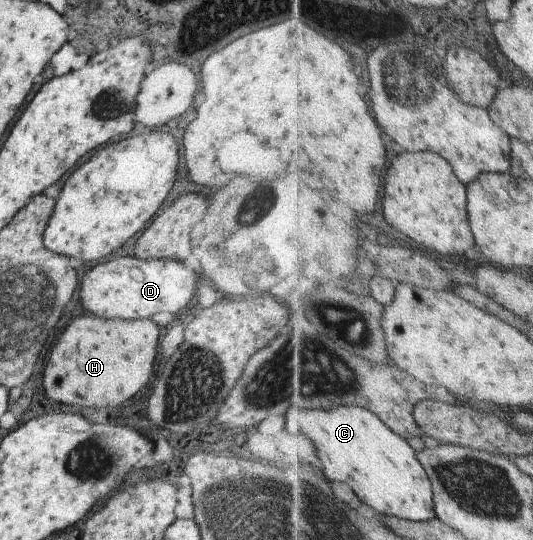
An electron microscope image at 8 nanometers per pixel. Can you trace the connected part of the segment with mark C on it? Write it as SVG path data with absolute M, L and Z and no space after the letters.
M300 404L300 408L292 406L283 412L282 427L288 434L304 434L308 439L312 439L313 445L316 446L317 465L324 468L322 472L328 476L328 480L352 486L352 490L362 502L382 515L391 514L401 519L420 522L431 521L437 516L433 484L420 462L418 453L403 436L392 430L383 419L378 418L375 412L370 412L368 407L360 405L334 405L330 410L314 410L312 407L304 410L302 406L304 404Z

